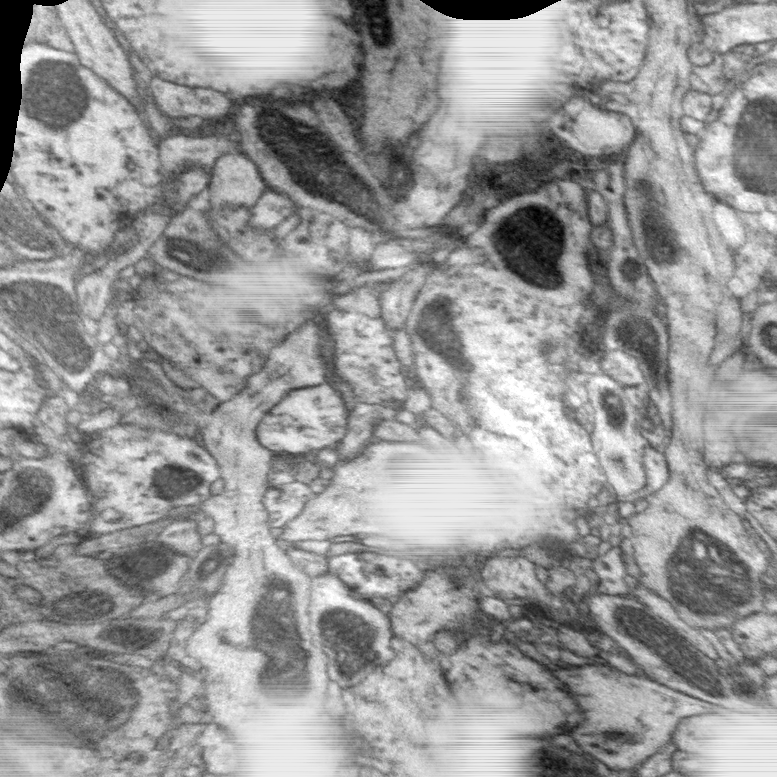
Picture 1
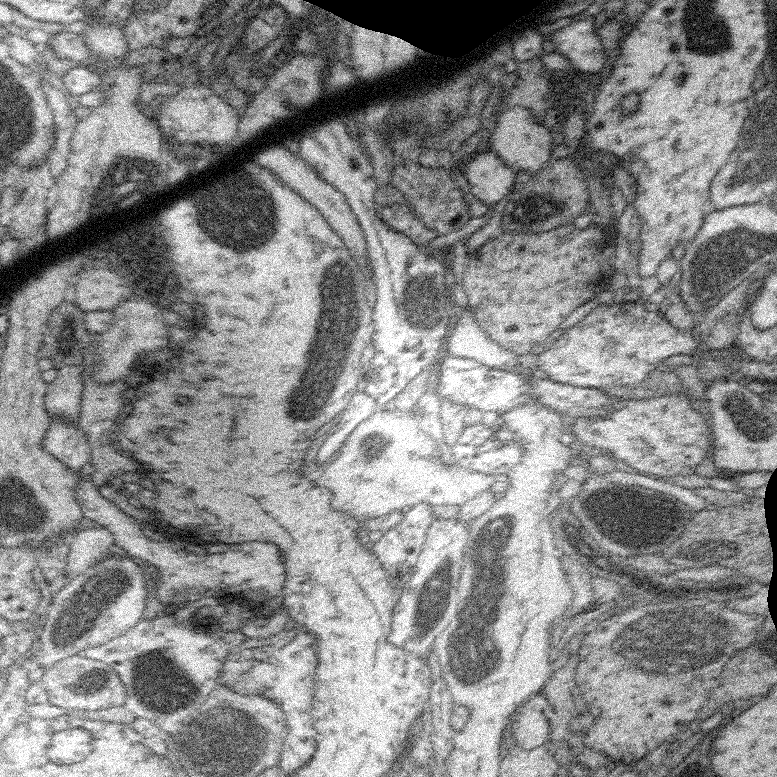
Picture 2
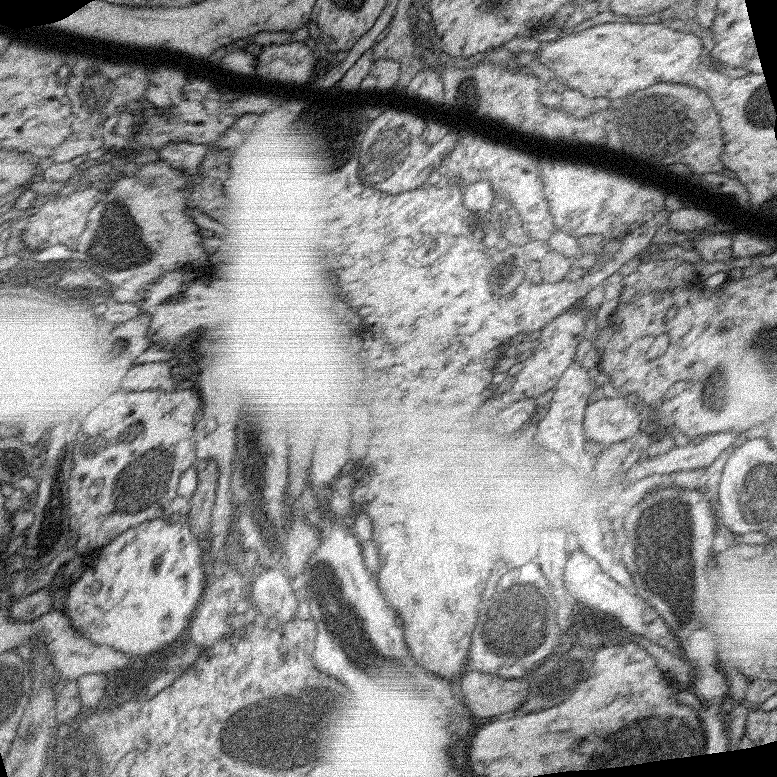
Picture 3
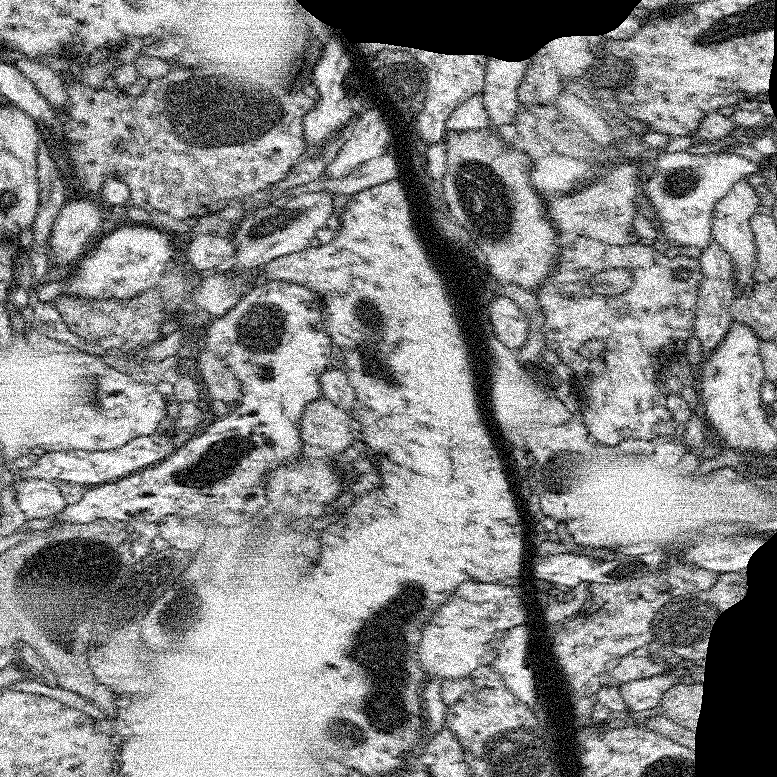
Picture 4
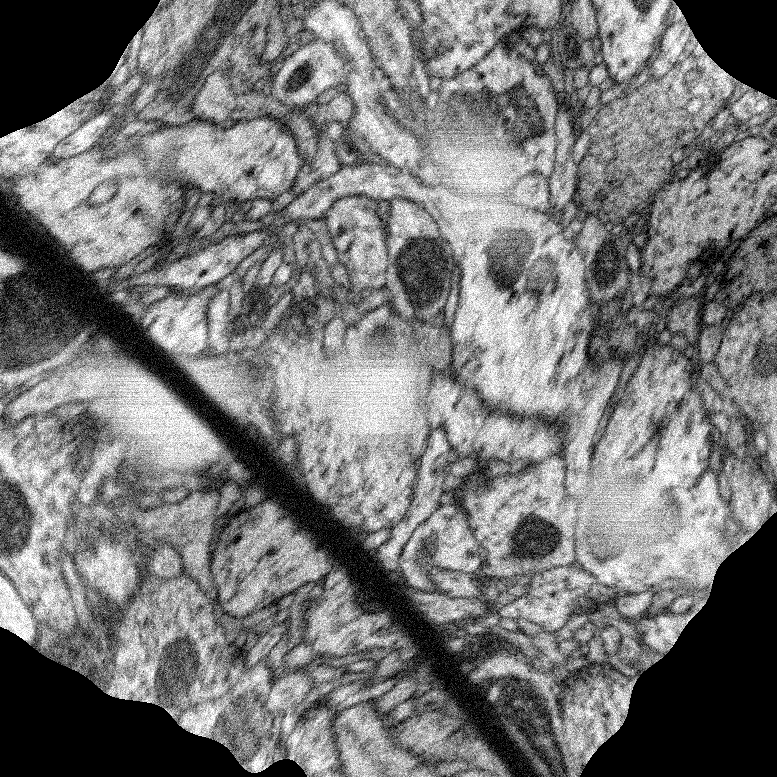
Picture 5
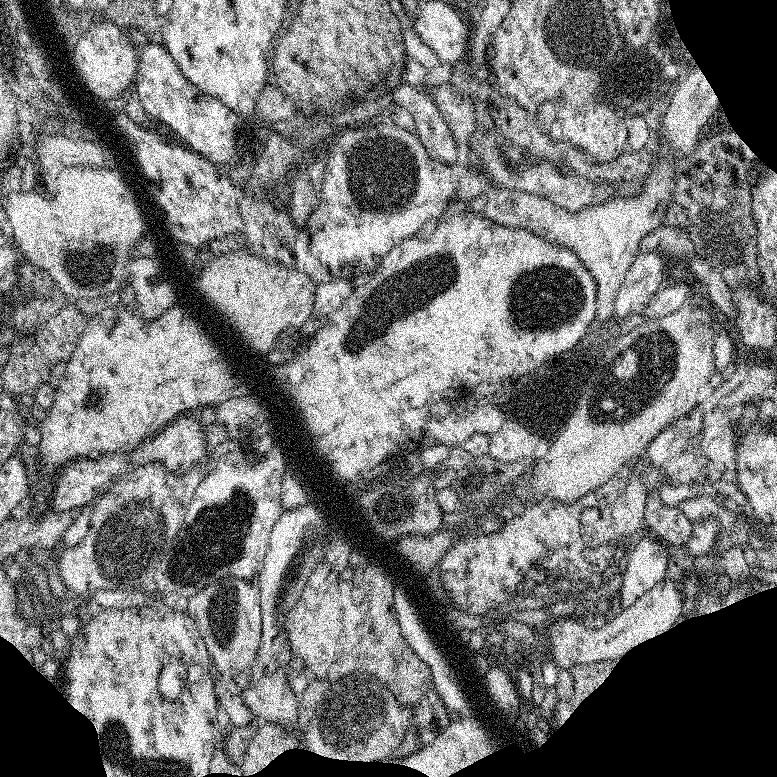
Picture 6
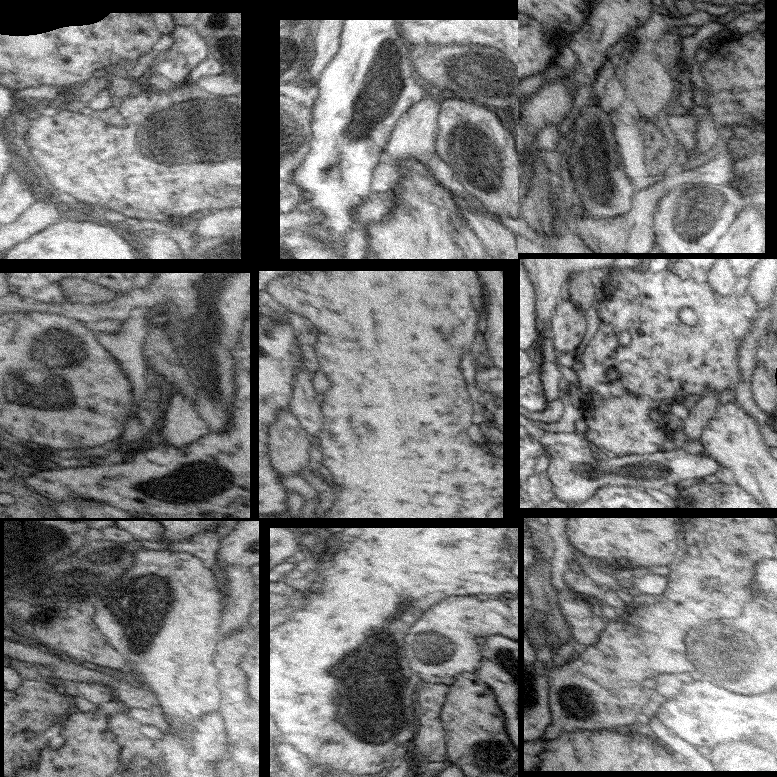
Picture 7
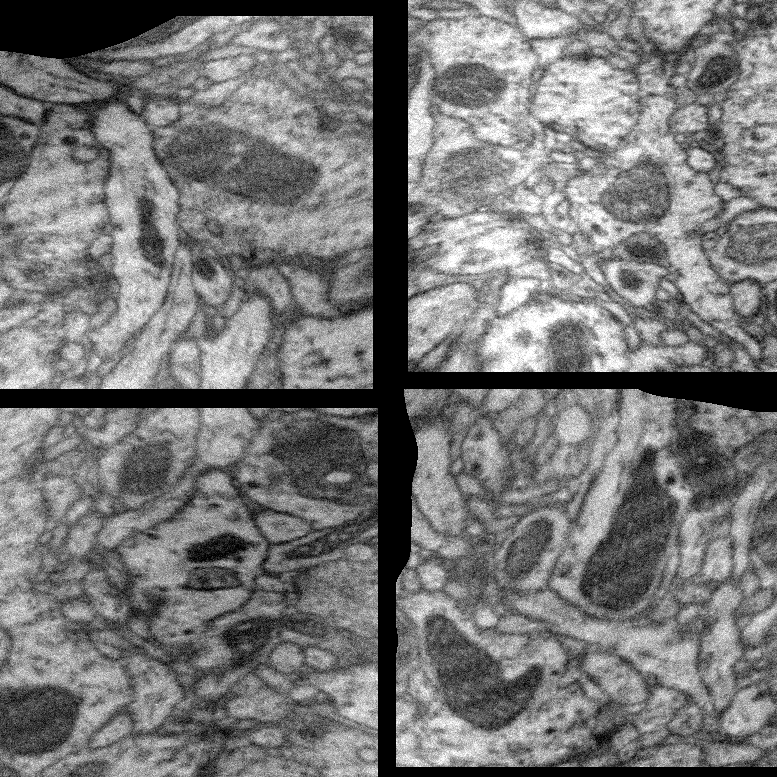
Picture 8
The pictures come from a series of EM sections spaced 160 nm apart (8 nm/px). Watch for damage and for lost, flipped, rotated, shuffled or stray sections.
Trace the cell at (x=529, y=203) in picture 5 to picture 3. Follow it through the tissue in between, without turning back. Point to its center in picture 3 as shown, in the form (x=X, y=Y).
(x=154, y=375)

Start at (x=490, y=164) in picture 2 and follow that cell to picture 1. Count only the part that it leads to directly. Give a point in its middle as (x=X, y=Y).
(x=273, y=208)

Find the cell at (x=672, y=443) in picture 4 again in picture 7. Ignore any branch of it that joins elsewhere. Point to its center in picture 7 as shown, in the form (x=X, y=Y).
(x=575, y=474)

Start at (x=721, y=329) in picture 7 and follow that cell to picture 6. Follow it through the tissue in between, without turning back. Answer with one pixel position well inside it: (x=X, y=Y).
(x=482, y=570)

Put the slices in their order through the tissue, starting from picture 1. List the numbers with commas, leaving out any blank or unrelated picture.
1, 2, 6, 4, 7, 3, 8, 5

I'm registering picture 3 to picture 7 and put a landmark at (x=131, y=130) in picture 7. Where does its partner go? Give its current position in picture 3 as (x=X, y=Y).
(x=232, y=757)

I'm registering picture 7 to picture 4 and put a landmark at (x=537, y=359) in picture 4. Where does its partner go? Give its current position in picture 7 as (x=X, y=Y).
(x=569, y=373)

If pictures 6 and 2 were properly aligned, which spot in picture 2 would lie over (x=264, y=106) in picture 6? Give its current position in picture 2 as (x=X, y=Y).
(x=512, y=360)

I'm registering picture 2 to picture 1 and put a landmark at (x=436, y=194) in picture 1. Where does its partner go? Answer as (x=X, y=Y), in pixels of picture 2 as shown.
(x=316, y=143)

